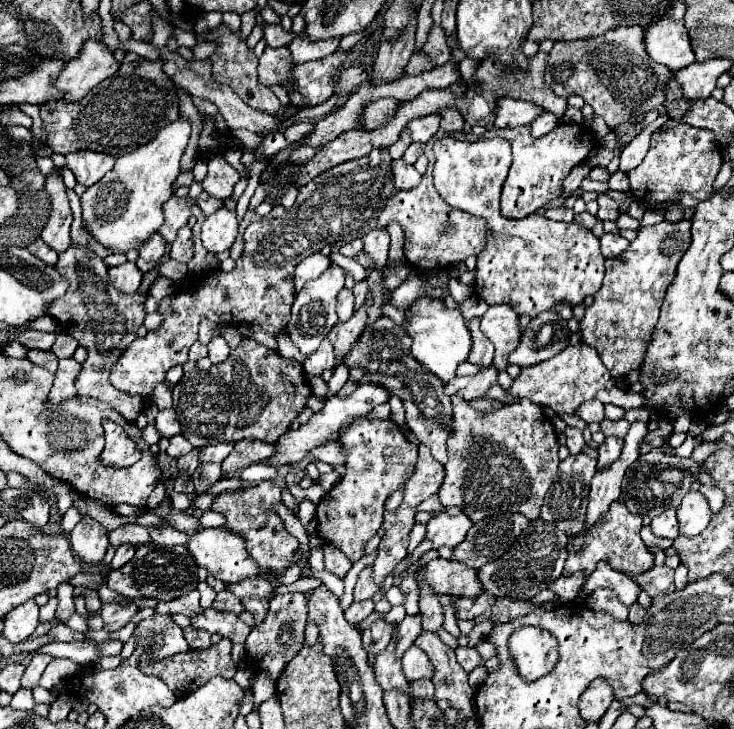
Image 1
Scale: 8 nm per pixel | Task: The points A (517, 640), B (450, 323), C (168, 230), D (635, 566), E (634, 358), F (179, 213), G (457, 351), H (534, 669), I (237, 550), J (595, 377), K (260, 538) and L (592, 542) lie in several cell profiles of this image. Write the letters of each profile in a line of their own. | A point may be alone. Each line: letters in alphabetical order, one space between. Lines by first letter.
A H
B G
C F
D L
E
I
J
K

